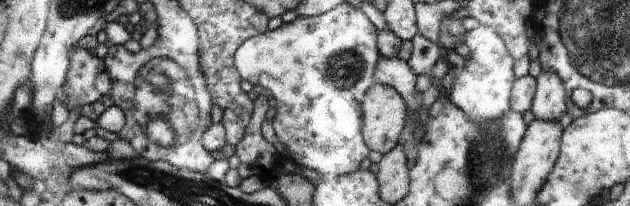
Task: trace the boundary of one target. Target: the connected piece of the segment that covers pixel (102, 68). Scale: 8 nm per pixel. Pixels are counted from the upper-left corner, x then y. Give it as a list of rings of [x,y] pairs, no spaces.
[[[74,47],[70,57],[72,57],[72,67],[68,71],[68,79],[70,75],[78,75],[78,77],[72,77],[68,83],[72,89],[76,89],[76,93],[82,95],[84,99],[82,103],[92,105],[104,95],[110,97],[110,91],[114,89],[114,81],[110,79],[106,59],[100,59],[94,51],[78,49],[78,47]]]

